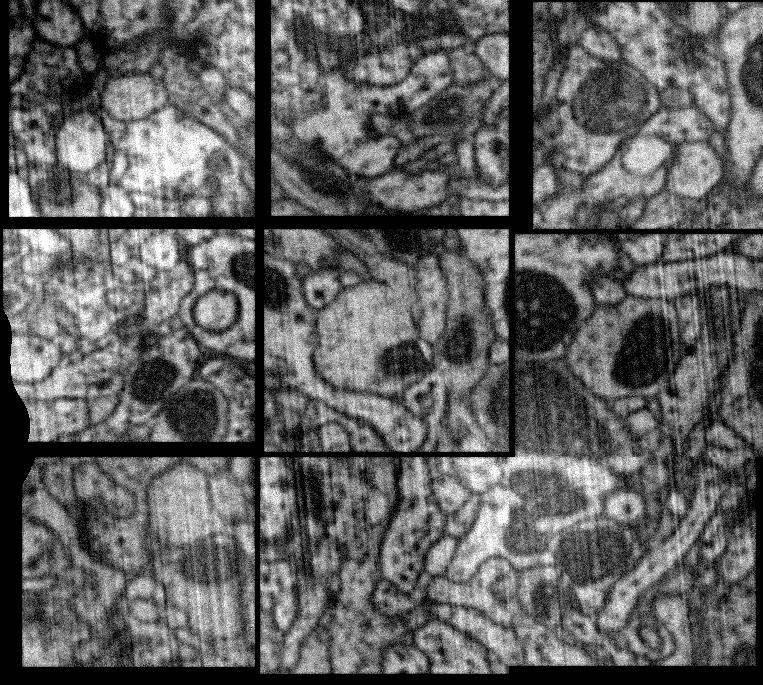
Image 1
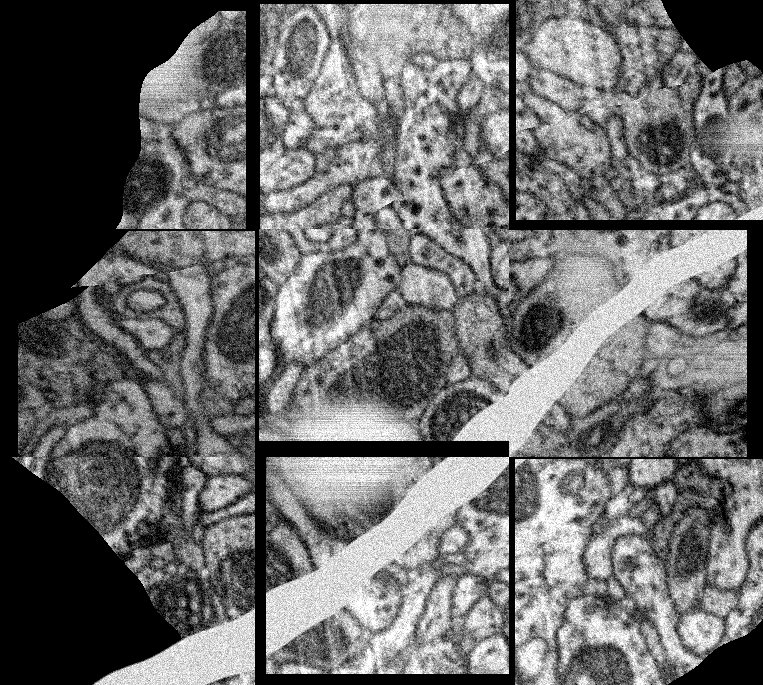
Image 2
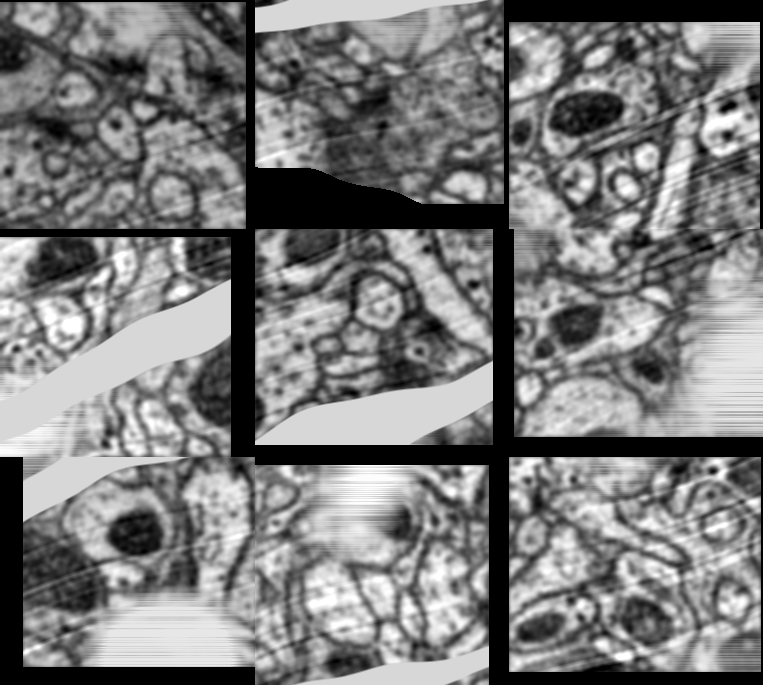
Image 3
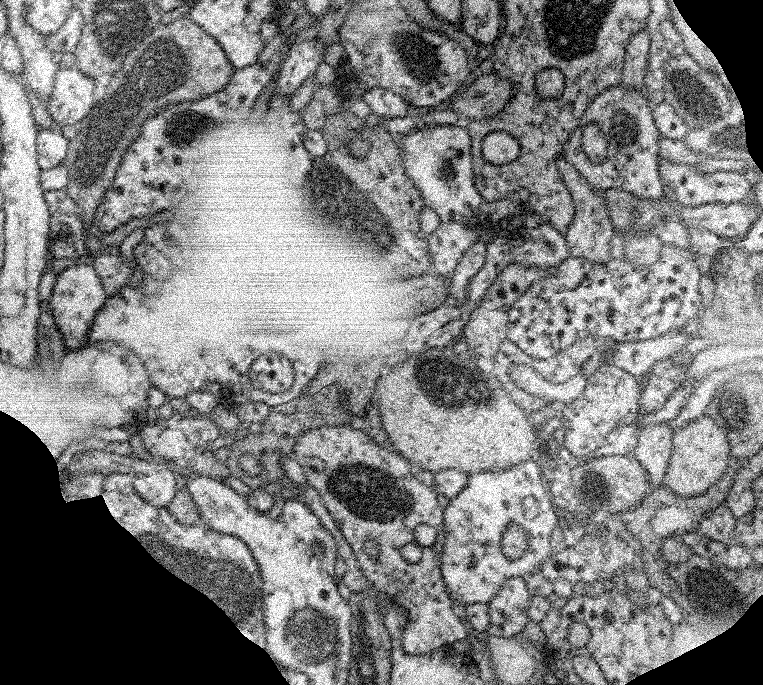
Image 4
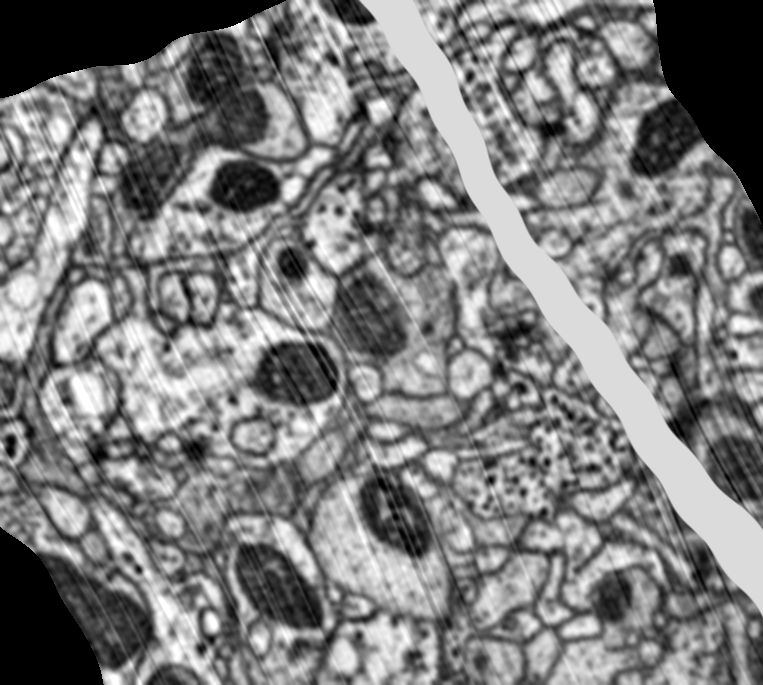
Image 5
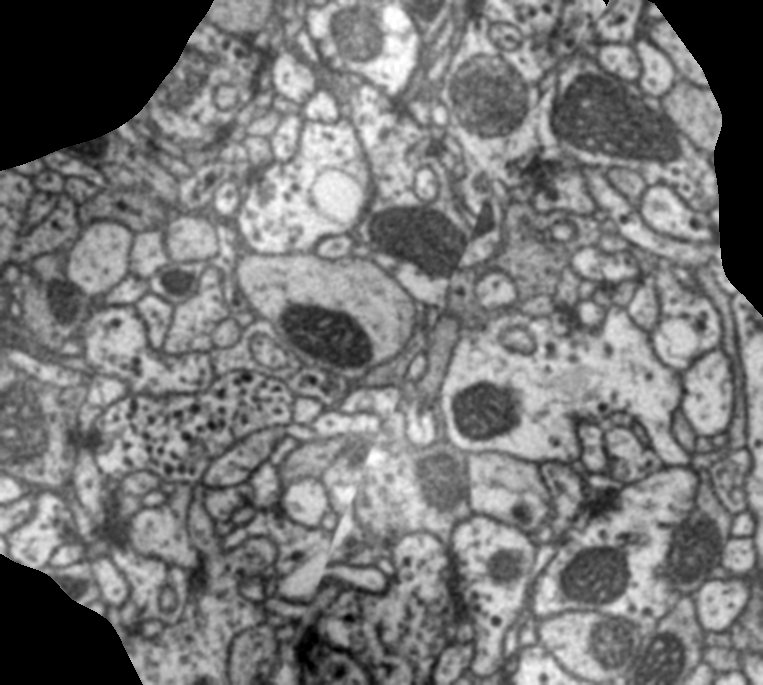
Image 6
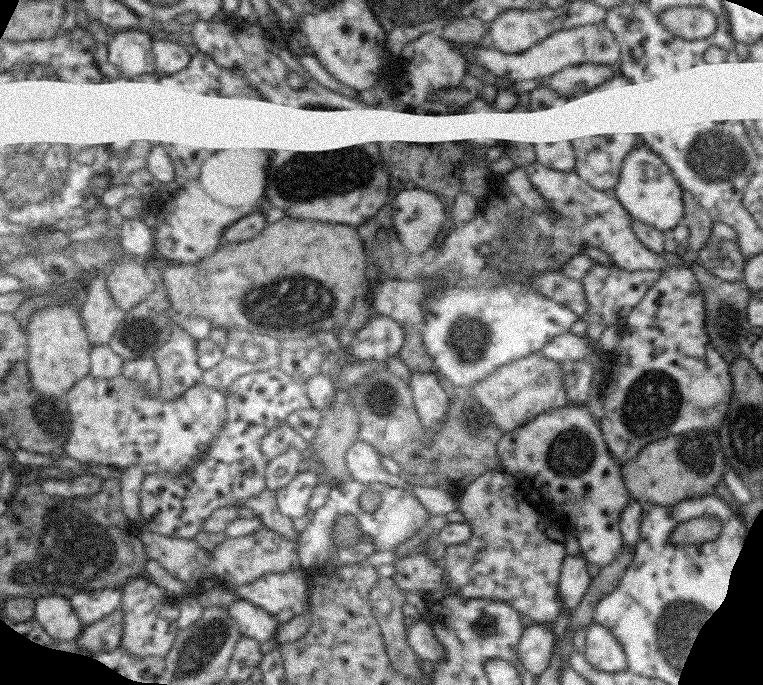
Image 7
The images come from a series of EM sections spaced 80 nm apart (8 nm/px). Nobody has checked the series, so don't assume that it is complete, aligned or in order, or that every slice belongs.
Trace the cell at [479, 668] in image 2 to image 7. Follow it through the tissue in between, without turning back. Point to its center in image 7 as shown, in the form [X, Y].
[646, 190]

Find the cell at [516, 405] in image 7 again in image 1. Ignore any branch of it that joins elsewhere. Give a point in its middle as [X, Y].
[627, 350]

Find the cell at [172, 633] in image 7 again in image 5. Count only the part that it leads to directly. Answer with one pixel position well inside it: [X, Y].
[757, 349]

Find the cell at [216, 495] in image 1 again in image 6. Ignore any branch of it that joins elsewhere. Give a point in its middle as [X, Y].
[148, 256]

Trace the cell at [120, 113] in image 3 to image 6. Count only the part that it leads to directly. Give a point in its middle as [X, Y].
[284, 142]

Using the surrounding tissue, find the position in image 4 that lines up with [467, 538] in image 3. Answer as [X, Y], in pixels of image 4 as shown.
[549, 428]

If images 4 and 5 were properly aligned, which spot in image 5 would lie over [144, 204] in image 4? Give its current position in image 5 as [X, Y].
[182, 242]

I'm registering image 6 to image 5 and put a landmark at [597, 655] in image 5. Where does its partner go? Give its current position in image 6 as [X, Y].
[89, 280]

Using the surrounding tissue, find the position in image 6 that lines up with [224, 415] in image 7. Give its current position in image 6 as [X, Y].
[211, 391]

